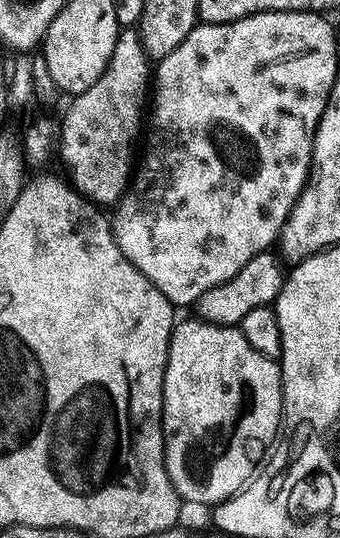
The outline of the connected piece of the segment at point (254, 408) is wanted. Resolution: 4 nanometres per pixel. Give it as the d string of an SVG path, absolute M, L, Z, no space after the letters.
M191 320L175 327L168 349L168 367L164 377L164 463L168 469L170 480L174 484L176 491L180 493L181 499L185 503L197 502L200 506L215 507L217 502L224 502L227 498L233 498L240 493L249 482L253 481L257 473L256 465L264 458L264 453L268 450L268 445L276 438L276 433L280 430L280 417L286 414L284 408L284 385L280 379L280 364L275 358L262 356L242 336L239 328L234 326L215 326L209 322Z

